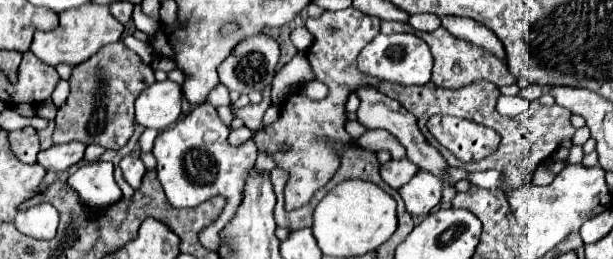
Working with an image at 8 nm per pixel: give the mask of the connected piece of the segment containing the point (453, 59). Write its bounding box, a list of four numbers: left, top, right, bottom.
[380,22,514,89]

